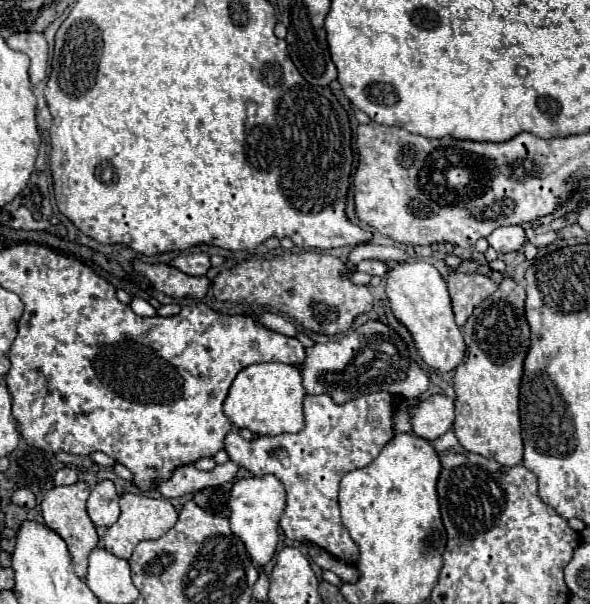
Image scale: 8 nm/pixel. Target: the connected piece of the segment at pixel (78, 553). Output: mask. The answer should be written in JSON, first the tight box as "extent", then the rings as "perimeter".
{"extent":[42,481,98,579],"perimeter":[[[78,481],[74,485],[62,485],[62,487],[54,487],[44,495],[42,501],[42,515],[44,515],[44,523],[54,529],[66,543],[68,543],[68,551],[72,555],[72,563],[76,569],[76,575],[80,579],[86,577],[88,571],[88,555],[90,551],[98,545],[98,533],[96,527],[92,523],[92,519],[86,513],[86,501],[90,495],[90,487],[84,481]]]}

